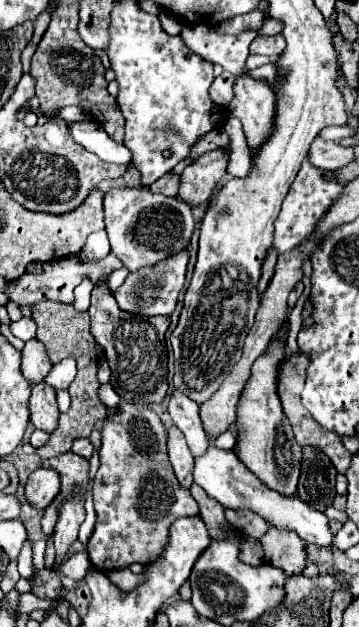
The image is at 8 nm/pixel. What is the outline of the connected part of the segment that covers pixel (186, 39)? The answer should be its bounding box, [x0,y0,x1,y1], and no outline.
[179,25,275,85]

